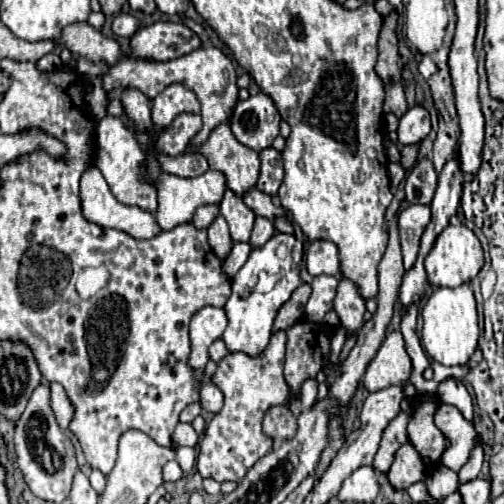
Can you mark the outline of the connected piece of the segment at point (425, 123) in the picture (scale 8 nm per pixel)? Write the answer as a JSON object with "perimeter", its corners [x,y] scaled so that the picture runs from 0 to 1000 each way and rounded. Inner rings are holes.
{"perimeter":[[[825,208],[810,216],[790,240],[790,284],[821,288],[833,284],[853,264],[853,228],[841,212]]]}

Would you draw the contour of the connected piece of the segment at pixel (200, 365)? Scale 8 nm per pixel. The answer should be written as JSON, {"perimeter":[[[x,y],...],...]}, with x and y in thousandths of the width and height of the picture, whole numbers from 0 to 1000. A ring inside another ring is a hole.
{"perimeter":[[[429,609],[397,613],[377,637],[377,677],[381,677],[377,724],[385,728],[393,756],[405,756],[405,724],[413,716],[413,688],[421,685],[421,677],[440,669],[448,641],[452,641],[448,617]]]}

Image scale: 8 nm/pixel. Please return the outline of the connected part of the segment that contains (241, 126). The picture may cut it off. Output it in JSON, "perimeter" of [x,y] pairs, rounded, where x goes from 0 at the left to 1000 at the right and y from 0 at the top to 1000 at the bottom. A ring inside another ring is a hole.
{"perimeter":[[[512,185],[464,212],[456,256],[464,272],[504,300],[520,300],[552,272],[556,224],[536,188]]]}

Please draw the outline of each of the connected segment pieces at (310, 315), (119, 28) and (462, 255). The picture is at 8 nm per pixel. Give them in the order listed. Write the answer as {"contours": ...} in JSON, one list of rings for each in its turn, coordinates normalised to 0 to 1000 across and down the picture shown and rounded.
{"contours":[[[[631,546],[619,558],[619,585],[603,609],[603,629],[623,641],[639,641],[643,625],[659,613],[663,589],[667,589],[671,550],[655,546]]],[[[234,26],[222,46],[222,62],[234,73],[262,73],[278,58],[278,42],[258,26]]],[[[921,442],[889,446],[865,470],[865,482],[857,486],[853,502],[841,514],[849,562],[857,569],[909,569],[917,562],[929,562],[929,558],[937,558],[948,546],[948,538],[956,534],[956,526],[960,526],[956,486],[952,486],[948,470]]]]}

